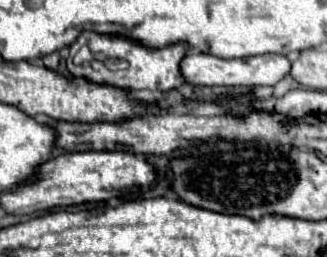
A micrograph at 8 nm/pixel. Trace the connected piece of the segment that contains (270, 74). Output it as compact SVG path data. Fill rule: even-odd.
M188 54L180 62L180 72L186 80L186 84L192 86L274 86L278 84L288 72L290 62L280 54L262 54L262 56L250 56L250 58L234 58L234 60L222 60L210 54Z

